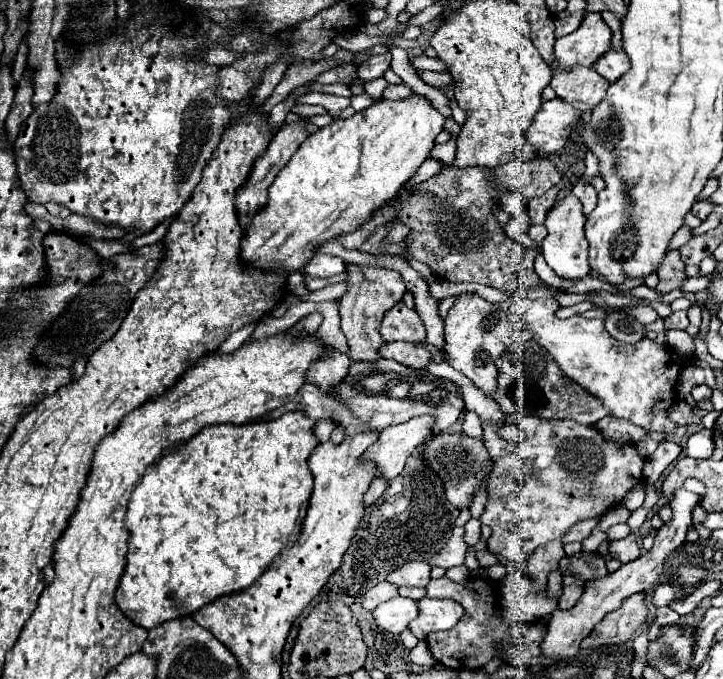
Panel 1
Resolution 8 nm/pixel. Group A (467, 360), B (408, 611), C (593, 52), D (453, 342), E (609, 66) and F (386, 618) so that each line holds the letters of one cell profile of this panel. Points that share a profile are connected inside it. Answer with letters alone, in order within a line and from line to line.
A D
B F
C
E

